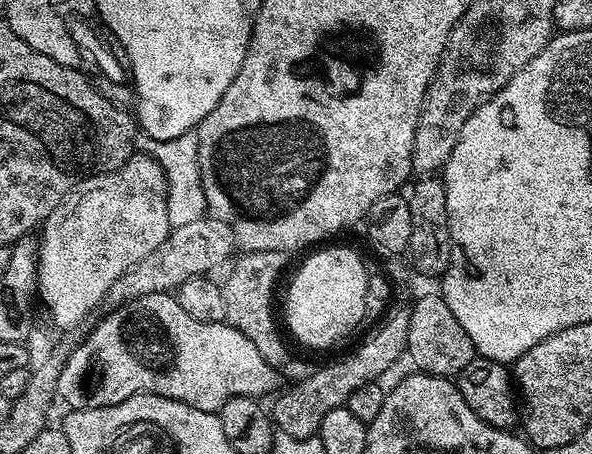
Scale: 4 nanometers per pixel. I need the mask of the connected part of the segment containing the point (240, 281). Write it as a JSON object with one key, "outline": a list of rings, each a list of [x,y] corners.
{"outline":[[[250,251],[241,256],[240,260],[237,258],[231,264],[232,272],[222,279],[226,297],[226,321],[234,329],[238,329],[238,333],[242,333],[246,341],[251,341],[254,349],[258,349],[258,353],[262,353],[264,360],[281,372],[285,380],[304,379],[308,376],[309,364],[288,363],[288,347],[284,344],[285,336],[282,331],[282,336],[280,336],[280,331],[276,328],[278,315],[277,312],[276,315],[272,312],[272,294],[276,291],[276,282],[279,281],[280,274],[288,267],[289,252]]]}

